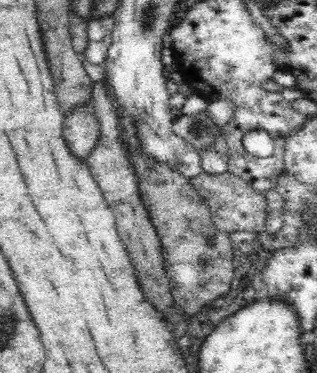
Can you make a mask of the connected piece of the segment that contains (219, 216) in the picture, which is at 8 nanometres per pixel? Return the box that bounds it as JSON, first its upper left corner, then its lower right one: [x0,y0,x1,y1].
[189,172,266,233]

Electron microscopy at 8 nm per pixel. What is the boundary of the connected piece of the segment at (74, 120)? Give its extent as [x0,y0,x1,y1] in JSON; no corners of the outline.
[64,100,100,161]

